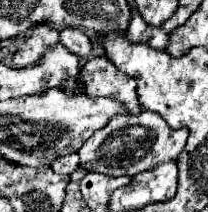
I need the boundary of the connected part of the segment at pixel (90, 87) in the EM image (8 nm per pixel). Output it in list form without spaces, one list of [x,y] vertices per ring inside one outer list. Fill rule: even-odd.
[[[106,55],[94,57],[82,67],[82,83],[88,97],[116,99],[126,107],[126,113],[130,115],[138,115],[142,111],[134,79],[122,75],[122,71],[118,71]]]

